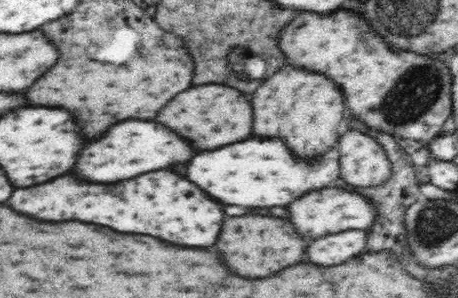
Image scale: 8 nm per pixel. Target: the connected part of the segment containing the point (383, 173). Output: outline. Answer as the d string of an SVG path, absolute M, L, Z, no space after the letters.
M348 131L340 136L340 177L350 185L370 187L389 179L392 162L382 144L373 136Z

